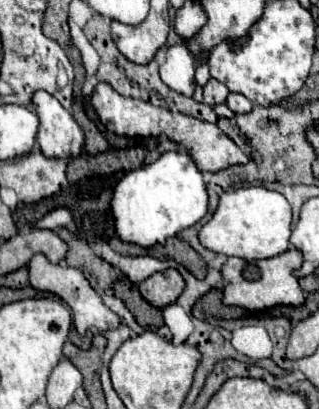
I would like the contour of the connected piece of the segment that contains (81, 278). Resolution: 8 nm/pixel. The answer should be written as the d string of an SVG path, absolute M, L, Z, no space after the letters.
M35 254L35 256L31 258L31 262L29 262L29 274L31 274L31 286L33 286L35 290L51 292L51 294L59 296L65 304L71 306L71 310L73 310L73 324L75 324L79 336L83 336L85 330L91 328L91 326L95 326L97 330L105 332L105 330L117 328L117 326L121 324L119 316L117 316L115 312L111 312L111 310L103 304L101 296L91 288L89 280L85 278L85 274L83 274L79 268L71 268L71 266L67 266L67 264L63 264L63 266L61 266L61 264L51 264L43 254Z

